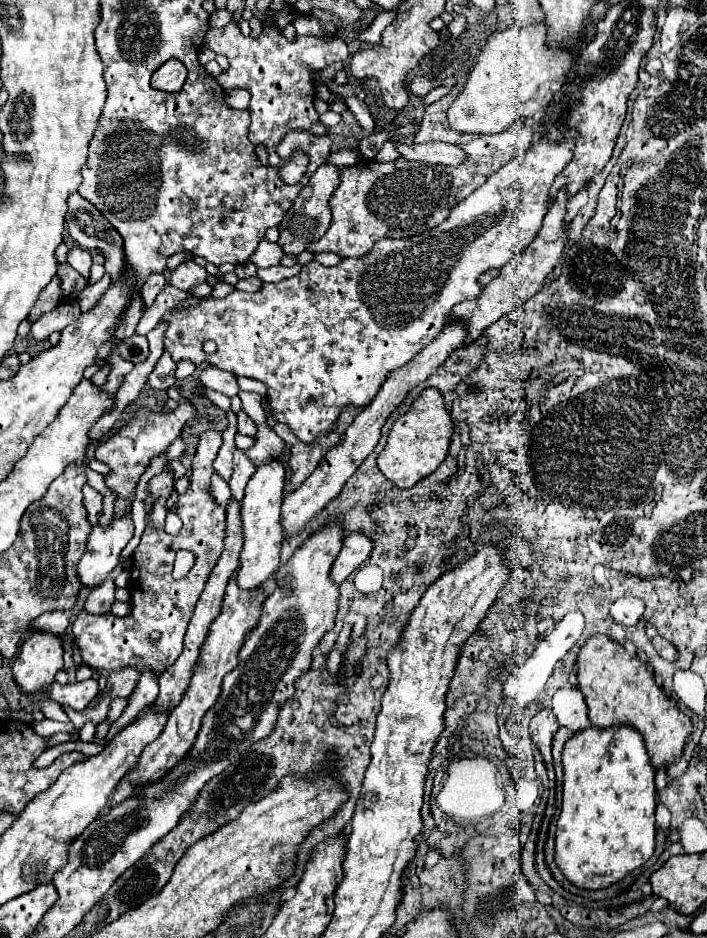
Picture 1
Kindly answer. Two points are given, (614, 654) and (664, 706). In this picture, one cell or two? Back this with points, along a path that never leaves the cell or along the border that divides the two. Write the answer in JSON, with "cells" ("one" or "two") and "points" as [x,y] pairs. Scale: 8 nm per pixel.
{"cells":"one","points":[[655,711]]}

